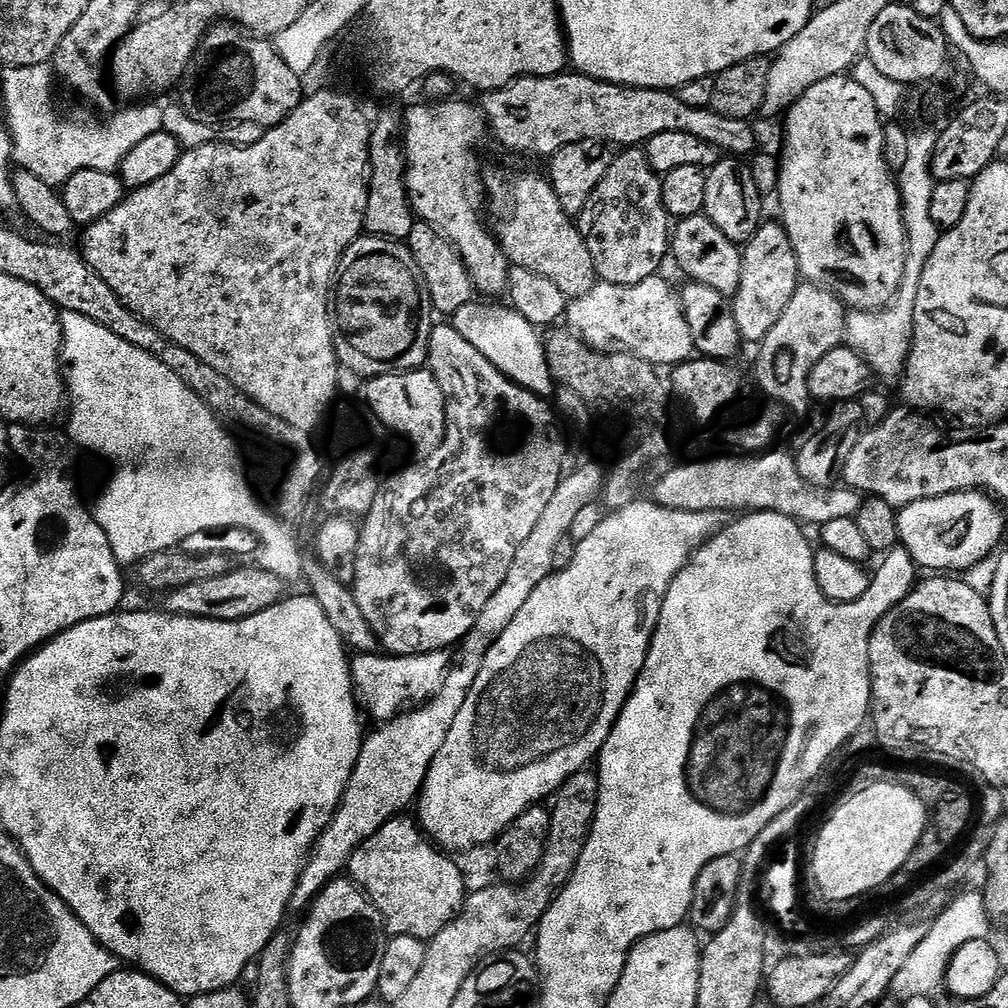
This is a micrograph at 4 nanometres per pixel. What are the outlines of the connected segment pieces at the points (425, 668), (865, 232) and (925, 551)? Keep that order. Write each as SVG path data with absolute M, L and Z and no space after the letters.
M379 651L362 652L351 657L352 687L361 709L366 710L376 722L393 720L405 711L406 706L423 702L439 688L450 667L447 651L427 652L413 656L393 656Z
M845 74L826 78L806 94L802 94L796 99L795 104L788 109L786 113L788 125L784 128L784 154L779 157L780 163L780 184L778 199L780 198L780 216L779 219L784 225L790 242L794 246L794 254L798 258L800 275L808 282L827 282L829 285L837 284L839 291L843 293L842 299L849 309L867 309L875 310L883 308L895 296L902 282L903 270L906 265L907 254L907 236L904 229L904 215L900 205L900 186L893 169L886 166L884 157L884 126L885 121L882 119L878 106L874 98L870 96L869 91L863 86L858 86L858 82L852 79L851 75Z
M975 489L910 503L897 515L899 541L921 569L928 568L930 572L966 572L996 550L994 548L1004 532L1004 516L998 507L999 503L991 495Z

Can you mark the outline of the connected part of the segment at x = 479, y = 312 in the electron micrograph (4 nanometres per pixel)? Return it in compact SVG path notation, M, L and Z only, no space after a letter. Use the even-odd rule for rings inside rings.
M473 302L462 306L462 310L458 310L450 318L450 324L474 346L475 350L488 358L498 371L513 382L537 394L550 391L552 384L554 385L554 377L548 368L545 341L536 325L526 322L526 318L522 318L522 314L518 314L516 309L507 303L484 303L488 304Z

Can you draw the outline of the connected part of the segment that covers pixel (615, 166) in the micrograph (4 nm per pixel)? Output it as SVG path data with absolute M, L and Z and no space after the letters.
M628 146L621 156L612 156L612 165L606 170L602 182L593 190L586 209L588 225L583 225L584 241L594 258L594 270L603 283L618 286L634 286L657 275L670 256L670 217L662 202L662 176L653 170L648 153L643 147Z

